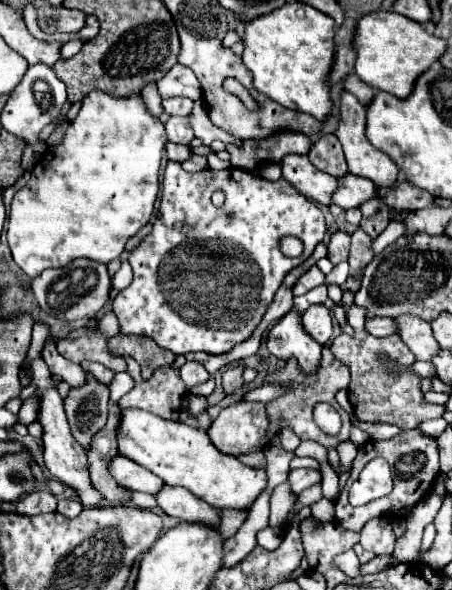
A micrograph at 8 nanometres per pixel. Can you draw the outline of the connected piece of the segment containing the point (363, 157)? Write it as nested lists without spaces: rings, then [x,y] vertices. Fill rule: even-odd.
[[[344,91],[342,99],[340,99],[340,125],[338,125],[336,137],[342,143],[342,149],[344,149],[344,155],[346,155],[346,163],[348,163],[348,169],[350,169],[352,175],[366,177],[366,179],[374,181],[378,187],[394,187],[394,183],[398,179],[398,167],[390,161],[390,157],[386,153],[376,149],[368,141],[368,137],[366,137],[366,109],[348,91]]]

